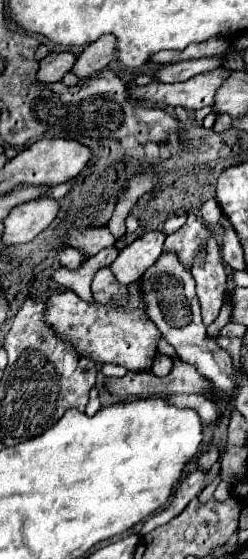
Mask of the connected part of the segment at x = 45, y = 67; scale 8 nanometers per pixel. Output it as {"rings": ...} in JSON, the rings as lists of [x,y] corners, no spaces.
{"rings":[[[49,53],[49,55],[39,63],[37,81],[41,81],[41,83],[61,81],[61,77],[71,71],[75,59],[77,59],[77,57],[75,57],[73,53]]]}

